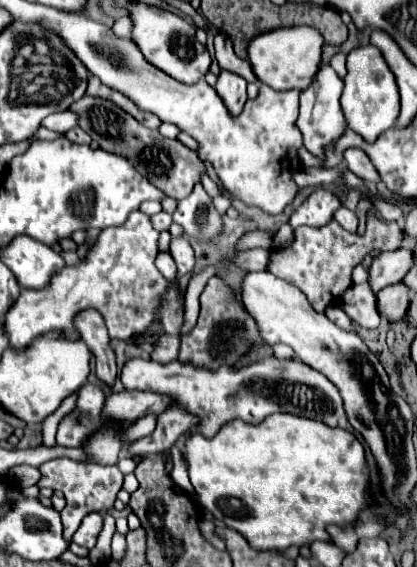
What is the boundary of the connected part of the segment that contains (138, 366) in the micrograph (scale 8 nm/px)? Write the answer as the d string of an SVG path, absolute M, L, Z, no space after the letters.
M270 357L242 369L220 367L218 371L196 369L180 361L160 365L156 361L130 359L120 373L120 381L126 389L162 391L164 395L170 395L174 399L174 405L182 405L188 411L198 411L198 415L206 415L206 423L196 429L206 437L214 435L222 423L228 423L232 419L242 419L256 425L278 411L290 411L300 417L322 421L328 427L338 427L340 419L344 417L338 387L330 383L320 371L302 363L298 357Z

